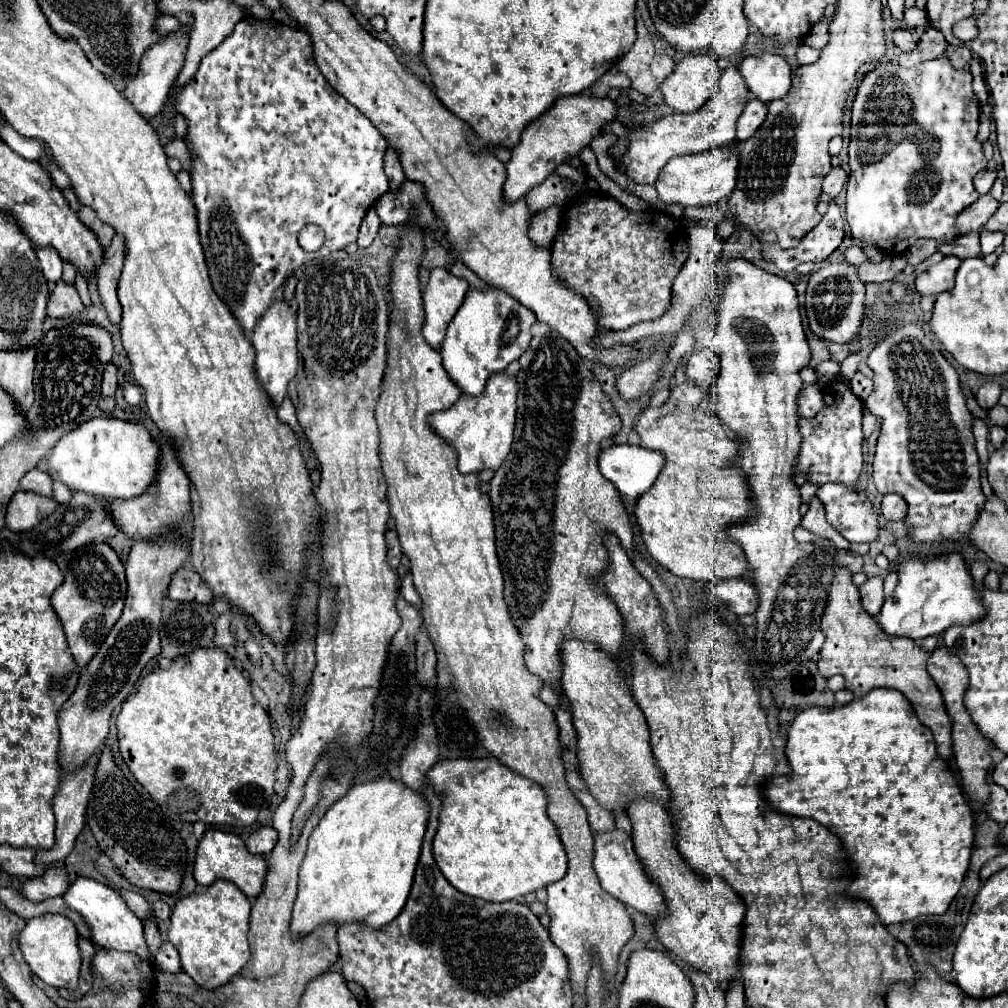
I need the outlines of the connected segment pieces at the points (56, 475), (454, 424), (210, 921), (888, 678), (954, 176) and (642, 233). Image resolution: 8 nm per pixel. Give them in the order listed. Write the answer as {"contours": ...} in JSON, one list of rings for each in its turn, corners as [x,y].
{"contours":[[[[92,418],[80,428],[64,434],[46,460],[46,472],[52,480],[66,484],[72,492],[86,492],[98,498],[128,500],[140,496],[156,474],[158,446],[150,432],[118,418]]],[[[500,372],[490,376],[486,390],[480,396],[460,396],[456,404],[452,404],[448,410],[428,416],[430,428],[448,446],[456,450],[458,470],[462,474],[482,472],[484,468],[496,470],[500,468],[500,464],[504,464],[512,446],[512,432],[516,420],[516,396],[518,396],[516,380]]],[[[218,880],[202,894],[188,894],[180,898],[172,910],[168,926],[168,942],[180,952],[184,972],[204,988],[224,986],[232,976],[240,974],[250,960],[248,920],[250,900],[232,884]]],[[[836,570],[820,628],[826,634],[826,642],[820,650],[820,660],[818,660],[820,674],[824,678],[842,674],[846,678],[846,688],[852,690],[856,698],[862,698],[870,690],[882,686],[900,690],[916,708],[916,714],[922,720],[922,724],[926,724],[934,732],[936,748],[942,760],[948,766],[952,766],[952,746],[954,746],[952,718],[944,706],[942,692],[926,672],[928,652],[920,650],[920,646],[910,638],[888,638],[882,632],[878,622],[872,616],[868,616],[868,612],[864,612],[858,588],[852,584],[848,570]]],[[[946,56],[914,68],[902,68],[896,62],[880,64],[864,78],[852,106],[850,176],[846,186],[846,220],[856,240],[870,242],[882,248],[884,254],[902,254],[916,238],[950,242],[958,236],[954,218],[980,196],[972,178],[988,164],[982,144],[976,142],[980,104],[970,82],[970,70],[956,70]]],[[[596,194],[584,202],[572,200],[570,204],[564,204],[560,220],[560,230],[552,244],[552,274],[564,286],[574,288],[576,294],[588,300],[588,306],[596,316],[598,330],[626,330],[638,322],[656,320],[670,308],[672,280],[688,256],[686,236],[680,236],[686,230],[680,222],[660,210],[626,210],[608,194]]]]}

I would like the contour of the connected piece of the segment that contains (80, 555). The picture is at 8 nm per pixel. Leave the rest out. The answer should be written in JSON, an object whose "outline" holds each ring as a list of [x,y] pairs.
{"outline":[[[84,546],[74,552],[64,582],[52,594],[52,608],[62,622],[68,648],[74,656],[74,662],[82,670],[92,656],[96,656],[100,644],[120,618],[126,598],[126,578],[124,566],[114,550],[108,550],[108,556],[94,554],[92,546]]]}

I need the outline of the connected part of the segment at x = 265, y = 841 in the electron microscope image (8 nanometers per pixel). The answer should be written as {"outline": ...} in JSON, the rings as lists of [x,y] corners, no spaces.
{"outline":[[[260,826],[246,840],[246,848],[250,854],[268,856],[276,846],[276,842],[278,842],[278,832],[272,826]]]}

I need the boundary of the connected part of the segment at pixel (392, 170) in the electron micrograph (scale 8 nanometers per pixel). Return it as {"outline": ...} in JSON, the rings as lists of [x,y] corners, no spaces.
{"outline":[[[388,146],[388,150],[386,150],[386,158],[384,158],[384,172],[386,172],[388,180],[390,180],[390,190],[392,190],[392,192],[398,190],[398,188],[406,182],[406,176],[404,176],[404,172],[402,172],[402,168],[400,168],[398,154],[396,154],[394,148],[390,148],[390,146]]]}

